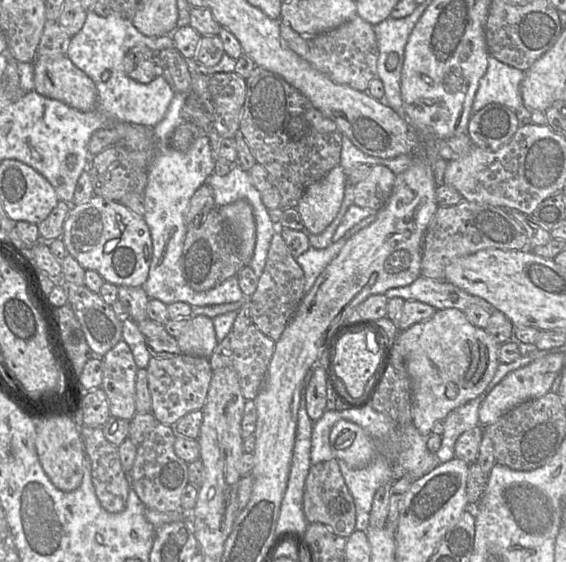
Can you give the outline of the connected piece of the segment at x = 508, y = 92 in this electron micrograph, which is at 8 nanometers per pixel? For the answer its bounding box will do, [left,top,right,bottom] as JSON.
[471,54,531,126]

